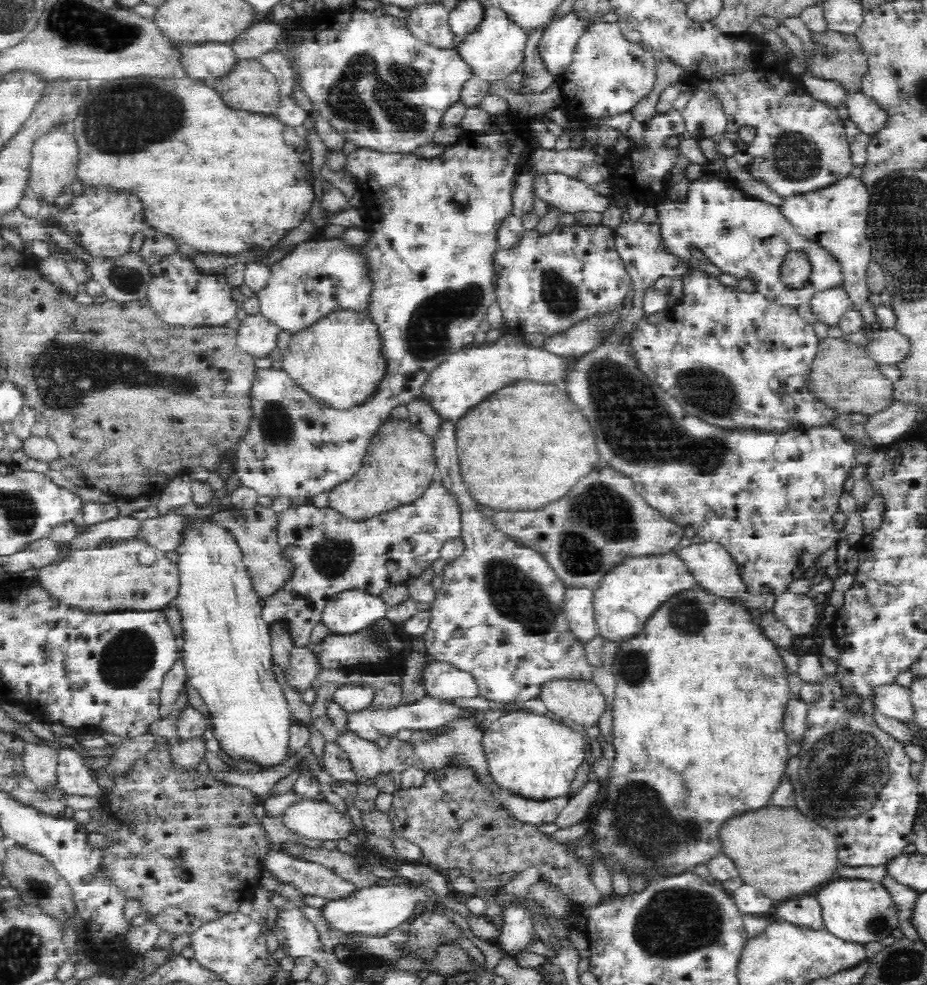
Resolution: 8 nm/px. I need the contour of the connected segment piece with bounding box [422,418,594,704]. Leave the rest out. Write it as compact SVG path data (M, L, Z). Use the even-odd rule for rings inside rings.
M440 418L438 430L434 432L432 440L434 447L433 458L436 461L438 476L441 477L446 485L446 488L448 488L448 490L456 496L461 504L462 528L460 537L465 544L465 551L462 553L462 556L459 556L454 560L447 561L443 570L443 583L441 587L435 591L434 600L432 600L430 606L428 607L429 625L426 632L422 635L427 652L430 653L436 661L448 663L462 672L470 674L476 682L478 695L484 698L484 700L492 700L492 702L499 702L502 704L539 698L544 684L552 682L552 680L587 680L592 678L594 668L591 667L585 656L585 643L583 643L570 630L568 619L566 618L565 612L563 612L563 598L565 597L567 586L562 582L562 580L560 580L560 577L554 572L554 569L550 566L550 563L546 558L544 558L544 556L542 556L542 554L535 549L517 544L514 539L505 535L503 532L500 532L500 530L498 530L496 526L491 523L491 519L489 517L480 513L479 504L477 501L472 499L470 493L468 493L468 489L466 489L466 485L462 482L460 468L458 468L460 464L458 464L458 456L456 456L457 438L456 426L454 426L454 423L447 418Z

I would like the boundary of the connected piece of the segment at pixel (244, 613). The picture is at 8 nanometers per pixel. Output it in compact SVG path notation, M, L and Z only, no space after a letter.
M182 515L182 532L180 532L180 540L174 546L173 550L178 556L178 562L174 564L176 567L177 576L177 592L176 598L172 602L178 613L180 613L180 624L182 625L182 632L179 639L181 650L181 662L185 669L185 676L187 677L188 686L194 688L200 697L208 705L208 710L212 714L212 721L214 721L214 729L216 729L216 738L220 741L222 748L228 752L232 759L252 759L257 761L260 765L265 764L265 768L280 764L286 744L289 742L289 711L287 701L283 690L278 682L275 680L275 674L272 670L273 657L271 656L271 644L269 635L269 624L263 619L260 605L260 597L253 589L253 584L249 574L247 573L246 565L244 564L244 555L240 545L236 542L231 530L228 530L221 522L216 522L212 516L192 516Z

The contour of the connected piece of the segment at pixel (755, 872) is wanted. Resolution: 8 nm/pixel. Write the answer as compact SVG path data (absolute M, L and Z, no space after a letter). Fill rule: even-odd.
M762 808L728 820L720 830L723 853L735 862L743 884L752 884L772 900L787 901L834 880L838 846L830 828L802 816L796 808Z

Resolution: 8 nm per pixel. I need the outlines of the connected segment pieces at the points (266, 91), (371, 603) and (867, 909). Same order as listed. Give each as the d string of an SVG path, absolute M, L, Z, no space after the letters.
M258 58L239 60L232 65L232 70L216 78L215 89L219 92L222 100L236 110L258 112L264 115L274 115L278 110L282 96L276 77L261 63Z
M352 589L339 592L328 600L321 620L331 634L353 635L371 628L377 620L386 617L388 609L379 596Z
M860 879L835 880L820 890L824 927L842 940L866 945L880 942L897 928L894 901L888 889L876 881Z

